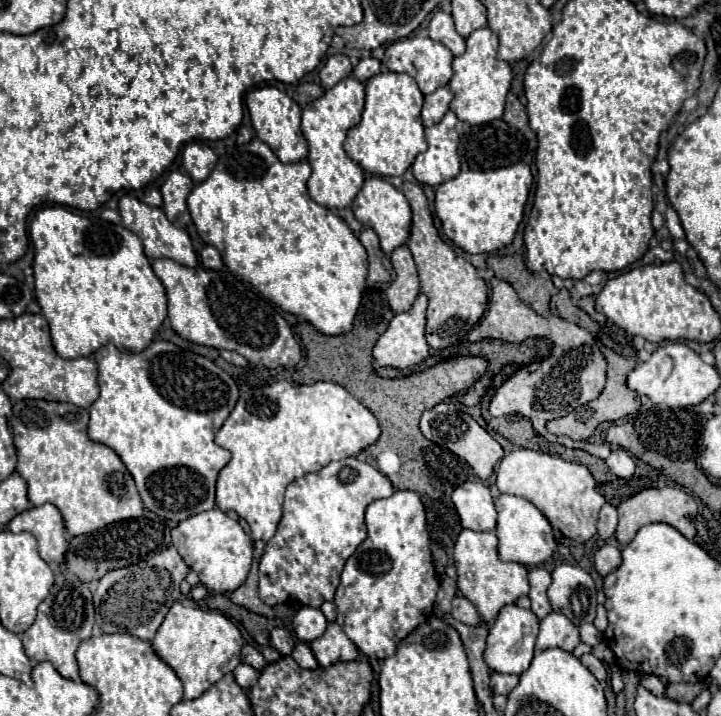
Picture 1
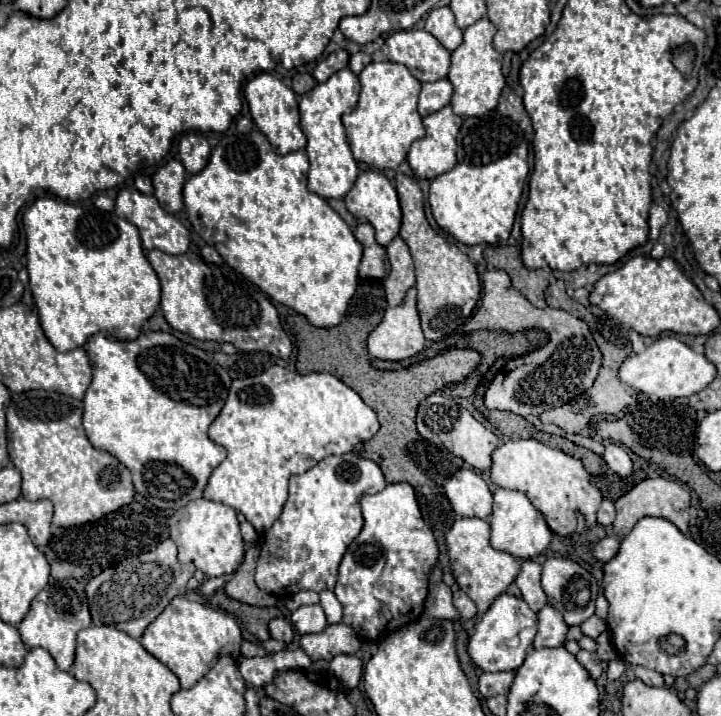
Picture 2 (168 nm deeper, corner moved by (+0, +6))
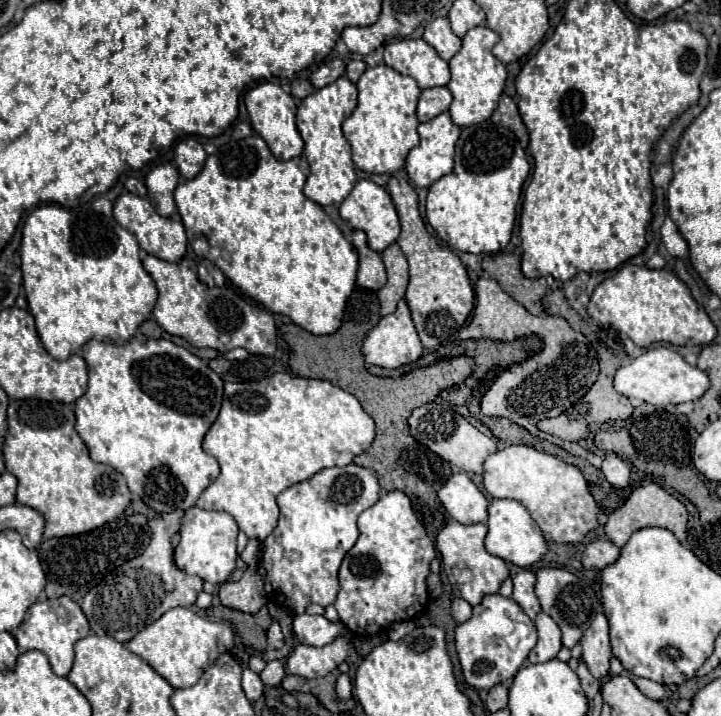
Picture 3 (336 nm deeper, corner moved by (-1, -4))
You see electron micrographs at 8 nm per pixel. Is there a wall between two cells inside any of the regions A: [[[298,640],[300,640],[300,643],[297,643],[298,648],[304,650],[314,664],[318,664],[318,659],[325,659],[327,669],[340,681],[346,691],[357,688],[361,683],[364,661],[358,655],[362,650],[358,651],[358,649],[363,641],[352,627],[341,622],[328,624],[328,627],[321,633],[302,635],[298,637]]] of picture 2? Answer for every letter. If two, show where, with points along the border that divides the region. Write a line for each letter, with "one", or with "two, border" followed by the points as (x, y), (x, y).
A: two, border (357, 655), (354, 653), (336, 654), (326, 663)

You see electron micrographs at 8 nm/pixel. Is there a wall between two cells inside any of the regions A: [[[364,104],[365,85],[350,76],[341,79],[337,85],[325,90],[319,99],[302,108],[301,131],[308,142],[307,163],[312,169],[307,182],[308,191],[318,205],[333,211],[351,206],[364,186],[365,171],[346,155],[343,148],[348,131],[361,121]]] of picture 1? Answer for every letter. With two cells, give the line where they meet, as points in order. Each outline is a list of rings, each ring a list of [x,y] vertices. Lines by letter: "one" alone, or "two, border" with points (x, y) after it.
A: one

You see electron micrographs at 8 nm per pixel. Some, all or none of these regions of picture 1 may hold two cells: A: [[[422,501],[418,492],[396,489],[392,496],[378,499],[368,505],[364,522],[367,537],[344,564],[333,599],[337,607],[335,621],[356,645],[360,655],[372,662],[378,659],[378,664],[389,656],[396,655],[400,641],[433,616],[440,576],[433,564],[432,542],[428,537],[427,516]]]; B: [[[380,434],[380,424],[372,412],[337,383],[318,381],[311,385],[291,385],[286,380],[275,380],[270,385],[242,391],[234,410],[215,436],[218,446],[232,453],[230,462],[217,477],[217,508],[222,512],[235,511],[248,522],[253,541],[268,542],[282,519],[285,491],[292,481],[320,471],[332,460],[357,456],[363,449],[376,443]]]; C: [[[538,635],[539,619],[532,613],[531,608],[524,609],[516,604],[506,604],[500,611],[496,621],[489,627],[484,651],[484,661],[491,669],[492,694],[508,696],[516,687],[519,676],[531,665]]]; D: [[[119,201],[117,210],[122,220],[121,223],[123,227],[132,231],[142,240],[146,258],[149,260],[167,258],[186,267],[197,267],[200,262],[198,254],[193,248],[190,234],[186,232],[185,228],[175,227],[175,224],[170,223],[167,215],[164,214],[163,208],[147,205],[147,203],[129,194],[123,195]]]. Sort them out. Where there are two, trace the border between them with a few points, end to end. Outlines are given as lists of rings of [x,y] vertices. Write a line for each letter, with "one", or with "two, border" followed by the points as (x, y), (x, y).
A: one
B: one
C: two, border (491, 672), (513, 673), (518, 676)
D: one

